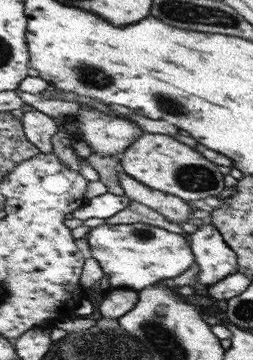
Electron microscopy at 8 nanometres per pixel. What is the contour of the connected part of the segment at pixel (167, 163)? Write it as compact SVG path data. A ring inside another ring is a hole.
M146 134L139 136L120 157L123 171L136 180L155 188L160 192L179 196L182 200L200 200L209 196L218 196L224 190L224 174L220 174L218 165L206 160L202 154L190 146L178 142L176 138L164 134Z

